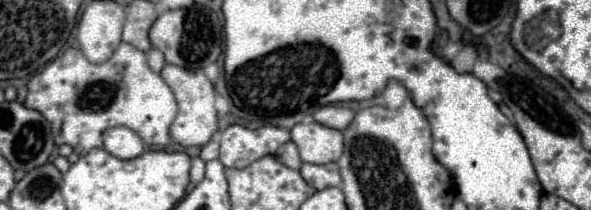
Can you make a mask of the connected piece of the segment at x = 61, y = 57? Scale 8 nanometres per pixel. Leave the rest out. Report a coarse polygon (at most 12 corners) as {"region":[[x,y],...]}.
{"region":[[76,26],[26,106],[78,156],[112,126],[166,146],[176,118],[146,54],[92,64]]}

